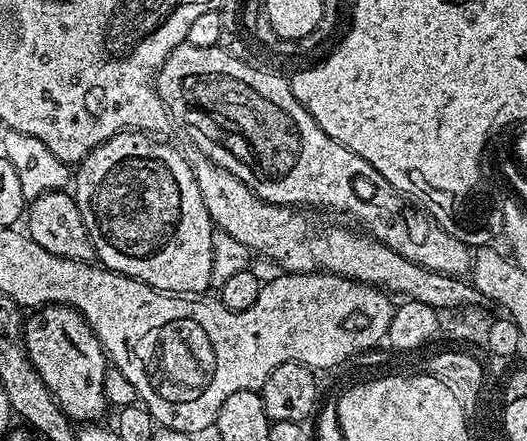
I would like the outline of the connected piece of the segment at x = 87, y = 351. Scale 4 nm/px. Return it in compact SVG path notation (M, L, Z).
M44 306L28 313L23 345L27 359L72 423L89 424L102 419L99 417L107 410L109 359L87 321L72 306Z

